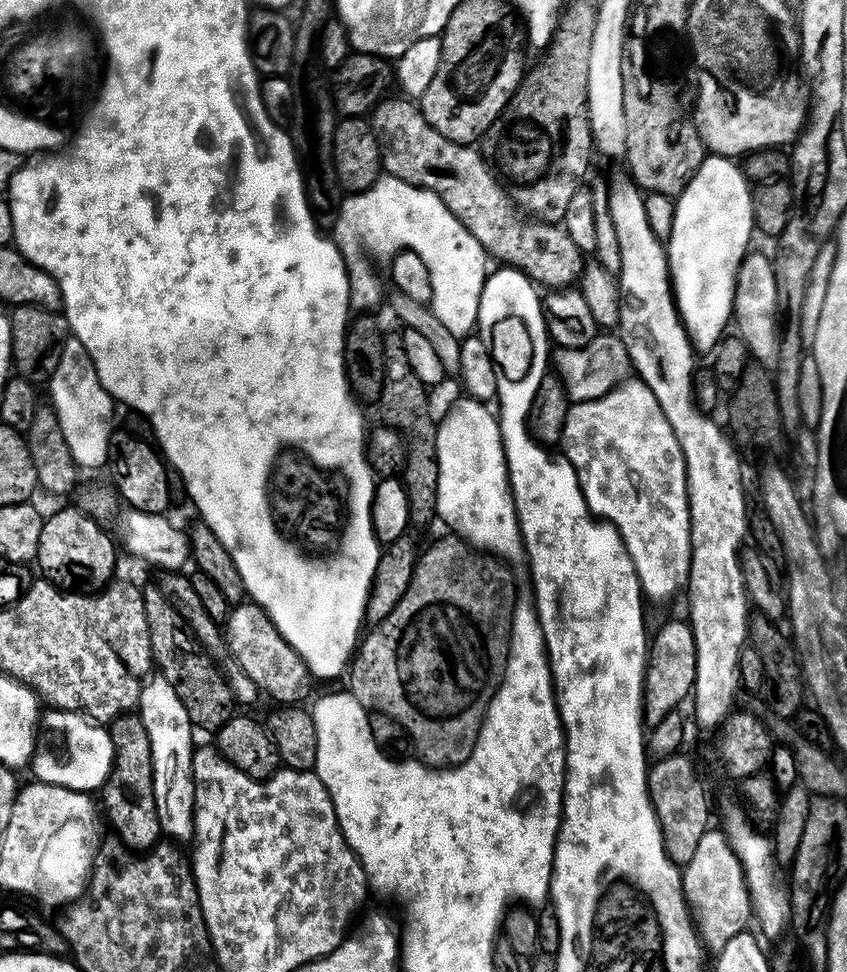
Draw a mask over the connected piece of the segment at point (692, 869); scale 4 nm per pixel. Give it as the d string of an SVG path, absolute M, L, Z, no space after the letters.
M709 830L702 838L702 846L698 846L698 854L686 865L686 895L701 941L719 954L738 934L749 931L748 923L753 923L754 913L744 867L732 853L730 840L716 831Z

